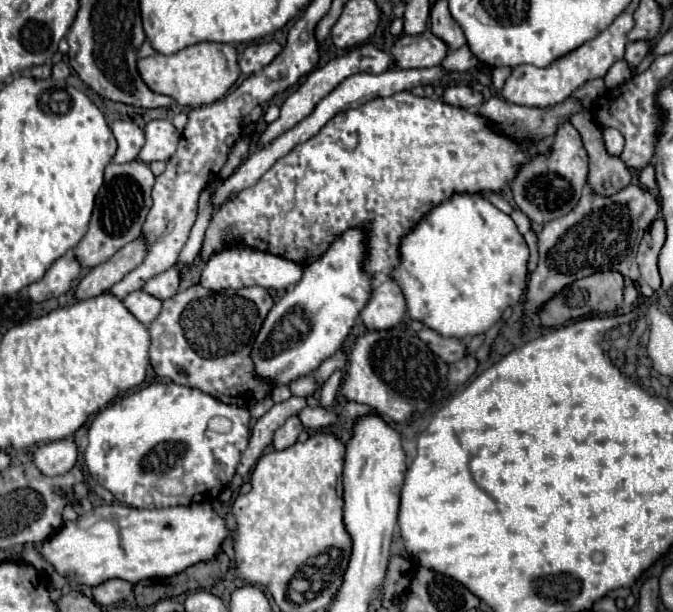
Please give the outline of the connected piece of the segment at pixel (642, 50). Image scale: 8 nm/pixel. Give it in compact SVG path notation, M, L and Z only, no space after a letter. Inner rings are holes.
M630 41L628 45L626 45L626 55L624 55L624 59L630 63L630 69L634 71L636 67L638 67L638 63L650 53L650 49L652 49L652 41Z

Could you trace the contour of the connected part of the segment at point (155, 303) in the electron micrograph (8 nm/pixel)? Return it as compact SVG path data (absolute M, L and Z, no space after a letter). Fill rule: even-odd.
M132 291L130 295L126 295L122 299L122 303L144 325L150 325L162 309L162 301L158 301L156 297L148 295L144 291Z

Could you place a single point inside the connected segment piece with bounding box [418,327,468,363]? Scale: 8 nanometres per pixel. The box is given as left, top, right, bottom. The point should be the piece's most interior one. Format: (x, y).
(450, 349)

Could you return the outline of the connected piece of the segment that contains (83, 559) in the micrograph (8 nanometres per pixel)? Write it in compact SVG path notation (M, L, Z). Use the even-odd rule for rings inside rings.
M210 503L170 509L102 505L80 515L76 523L66 521L58 533L44 541L40 553L60 575L72 577L80 585L94 587L114 577L138 583L152 577L172 577L190 565L214 559L230 535L226 519Z

